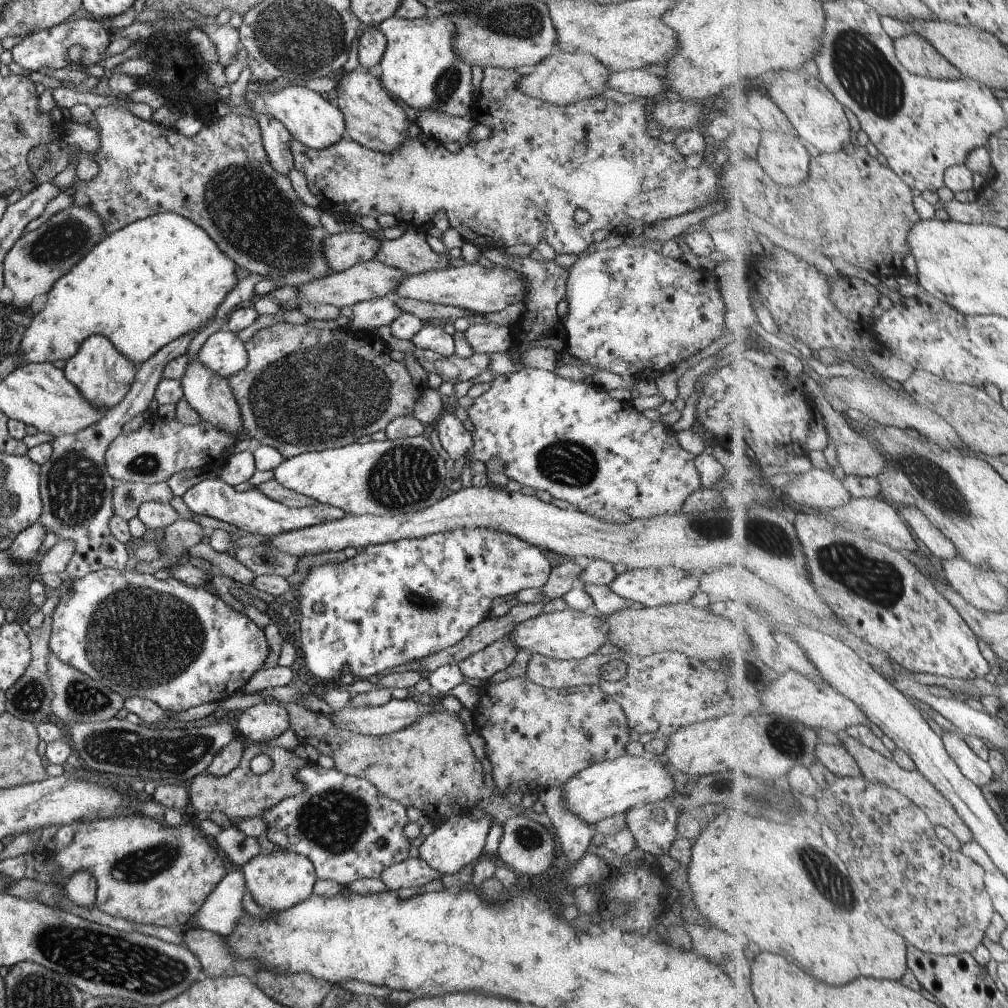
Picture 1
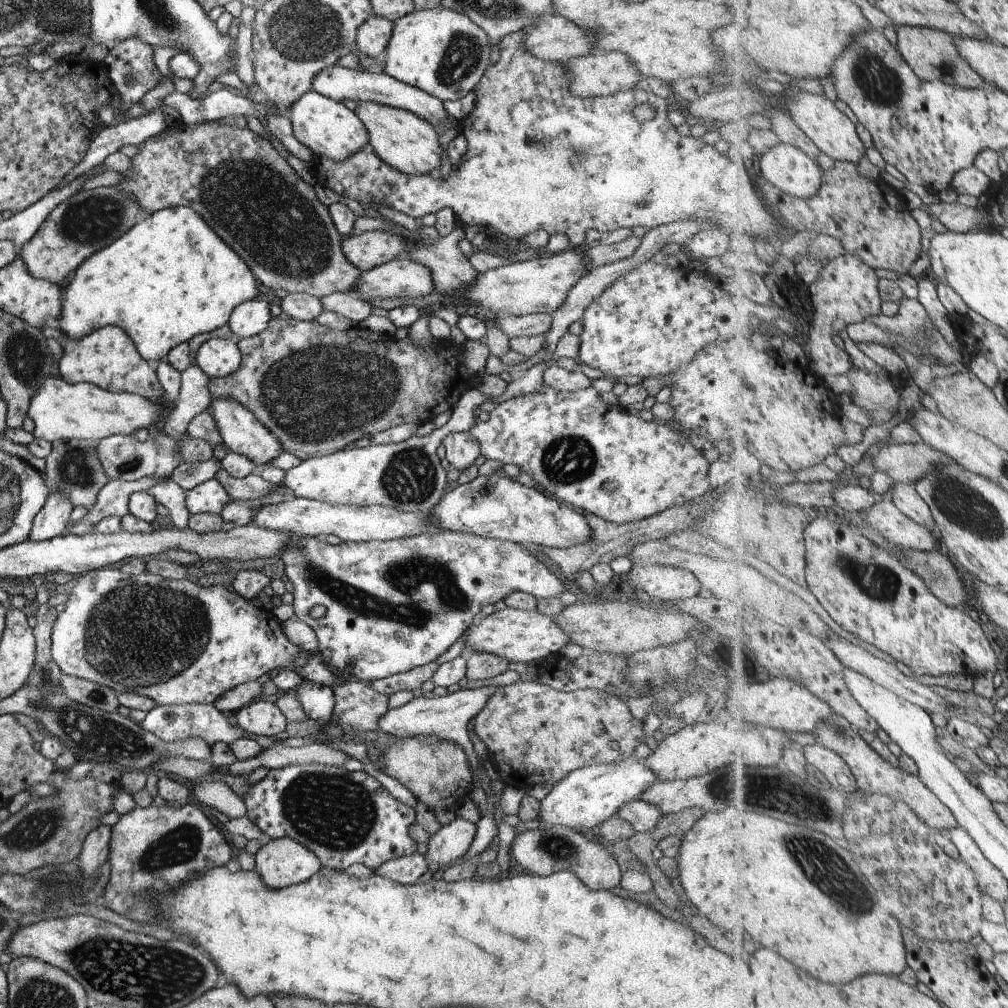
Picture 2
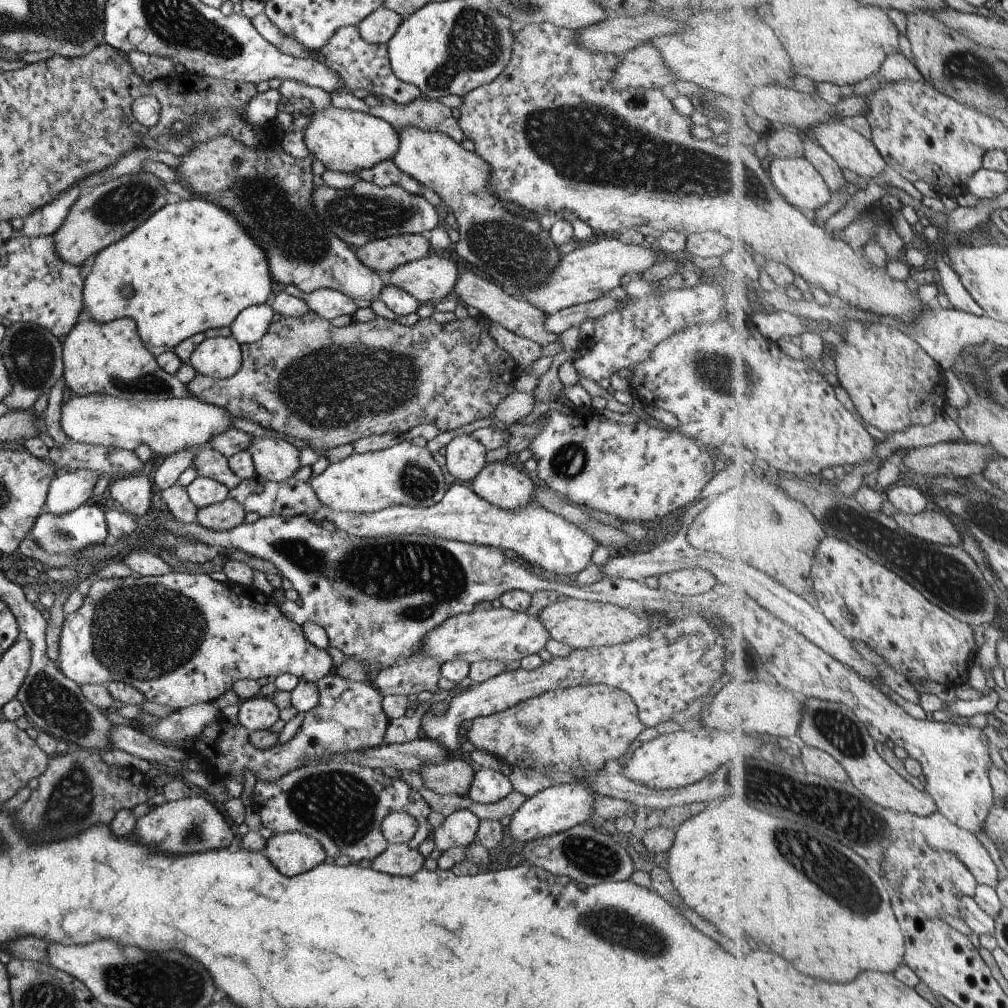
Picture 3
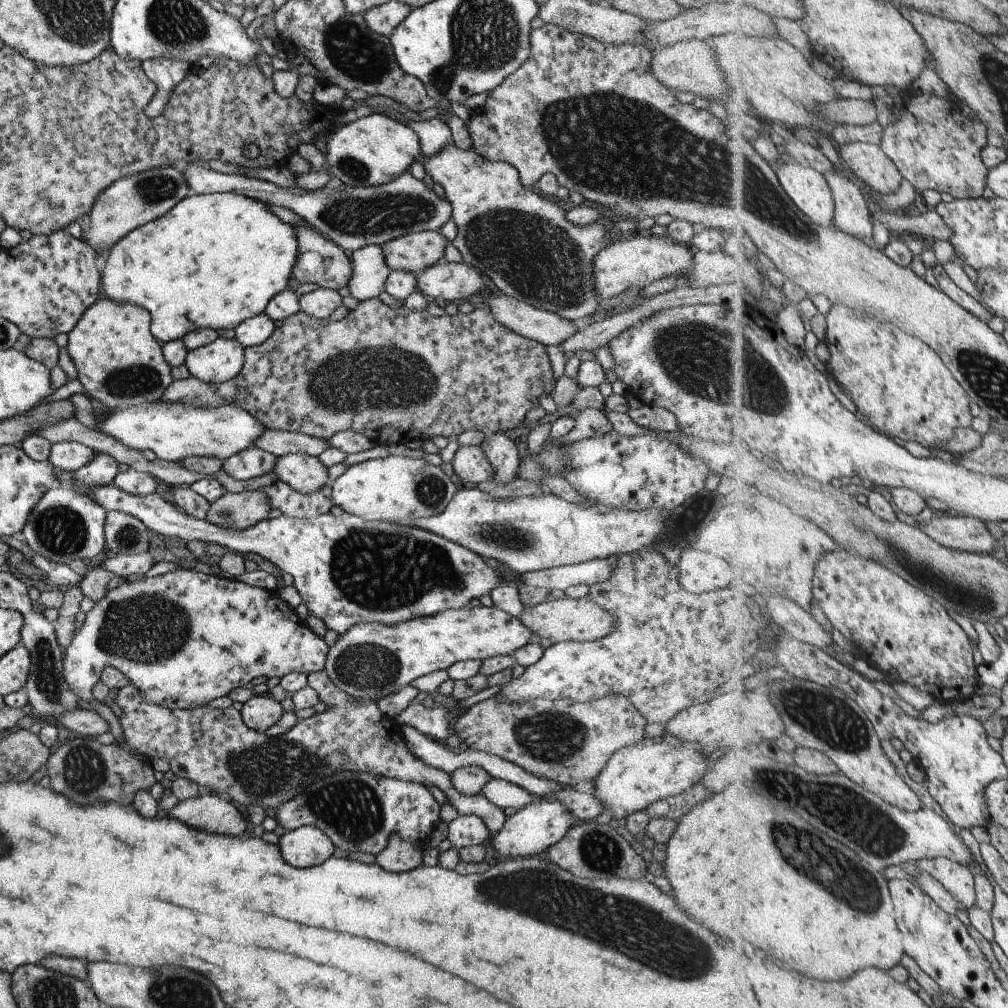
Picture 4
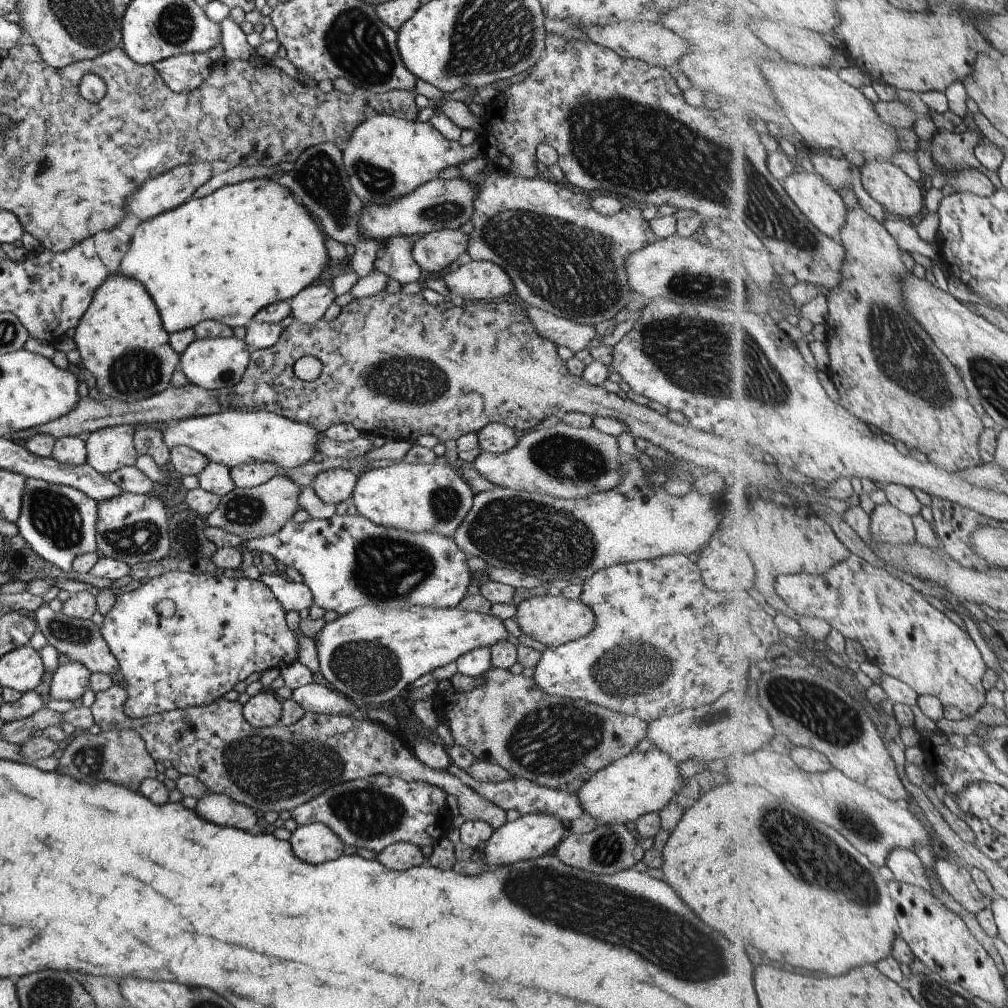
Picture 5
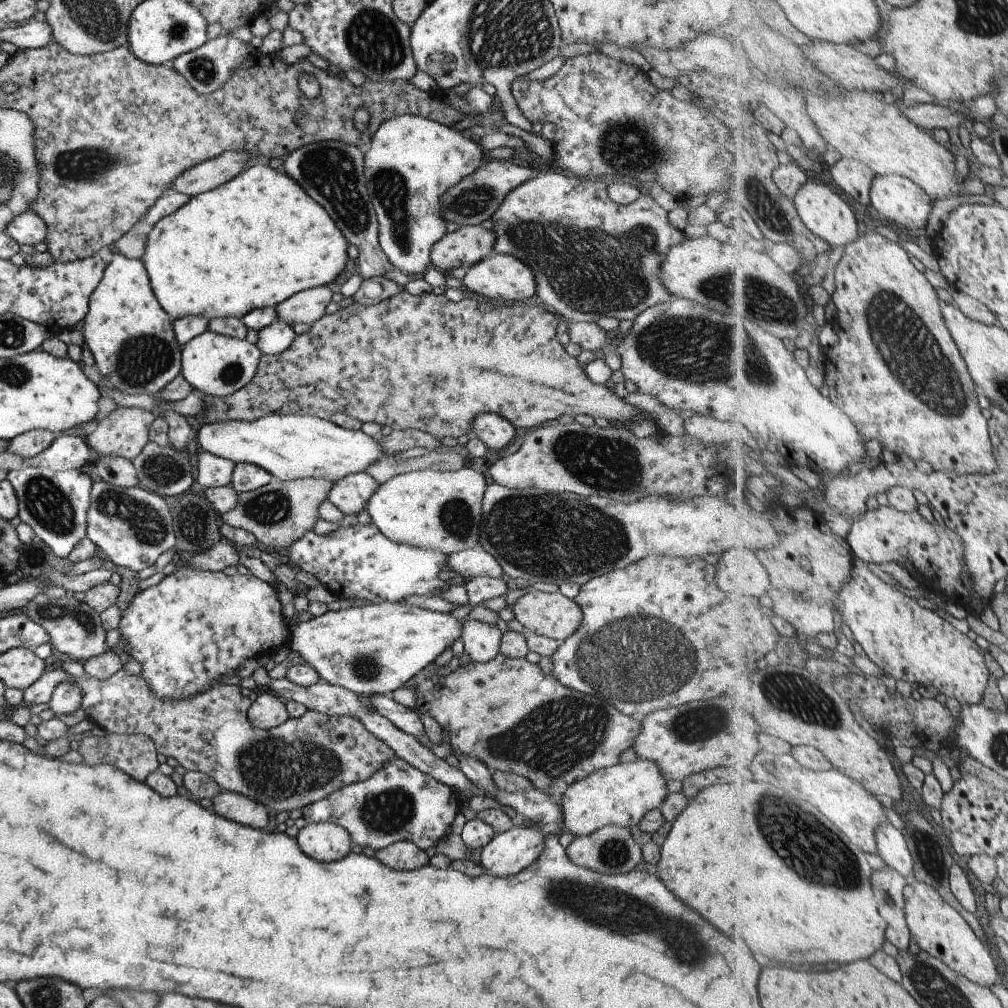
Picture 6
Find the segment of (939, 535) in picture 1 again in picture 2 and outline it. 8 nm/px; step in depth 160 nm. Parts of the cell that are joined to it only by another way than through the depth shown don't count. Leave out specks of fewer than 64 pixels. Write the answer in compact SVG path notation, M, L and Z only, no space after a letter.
M896 482L892 488L892 498L899 510L902 510L909 518L931 527L932 530L937 530L931 507L919 494L914 484Z

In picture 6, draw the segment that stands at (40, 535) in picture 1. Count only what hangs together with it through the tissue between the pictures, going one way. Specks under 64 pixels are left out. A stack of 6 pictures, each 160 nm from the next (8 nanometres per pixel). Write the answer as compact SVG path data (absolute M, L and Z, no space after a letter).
M117 407L107 416L101 418L95 425L95 430L88 434L84 440L91 448L94 455L107 455L112 457L123 457L133 460L141 452L143 446L148 441L147 428L154 419L154 414L145 409L137 407Z

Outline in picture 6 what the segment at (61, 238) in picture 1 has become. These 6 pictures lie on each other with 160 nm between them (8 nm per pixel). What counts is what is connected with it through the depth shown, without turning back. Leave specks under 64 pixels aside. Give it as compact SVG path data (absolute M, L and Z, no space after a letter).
M225 151L212 159L201 161L174 179L171 191L192 197L213 190L243 171L245 162L254 155L259 154L257 151Z

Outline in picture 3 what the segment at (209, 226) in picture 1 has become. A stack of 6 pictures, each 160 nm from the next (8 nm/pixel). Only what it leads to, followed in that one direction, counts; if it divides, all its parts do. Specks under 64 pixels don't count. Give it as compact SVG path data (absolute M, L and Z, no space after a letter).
M217 136L204 142L189 143L188 154L177 156L179 163L171 168L180 175L177 183L183 188L189 189L197 199L204 198L213 204L217 204L219 210L229 212L241 226L244 227L245 236L249 236L257 246L262 246L267 258L267 268L271 280L284 284L293 284L304 296L317 289L333 289L341 292L352 300L378 299L380 293L381 278L362 265L354 255L353 249L349 248L342 240L339 240L315 214L310 201L312 191L311 167L314 160L311 154L302 159L289 156L278 146L267 148L249 148L241 142L229 138L229 136Z

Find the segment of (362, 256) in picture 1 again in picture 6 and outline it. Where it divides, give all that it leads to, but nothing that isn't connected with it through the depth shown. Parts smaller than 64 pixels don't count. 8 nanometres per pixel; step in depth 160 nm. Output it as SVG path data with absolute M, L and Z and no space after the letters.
M480 225L451 227L429 251L431 267L449 274L458 266L468 269L494 250L492 230Z

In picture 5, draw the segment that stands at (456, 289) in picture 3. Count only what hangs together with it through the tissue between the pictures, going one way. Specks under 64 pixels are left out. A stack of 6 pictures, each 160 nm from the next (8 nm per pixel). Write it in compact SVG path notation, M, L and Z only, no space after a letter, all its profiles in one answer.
M527 307L525 310L529 322L541 338L549 339L556 347L565 346L576 354L595 338L594 326L553 316L537 307Z

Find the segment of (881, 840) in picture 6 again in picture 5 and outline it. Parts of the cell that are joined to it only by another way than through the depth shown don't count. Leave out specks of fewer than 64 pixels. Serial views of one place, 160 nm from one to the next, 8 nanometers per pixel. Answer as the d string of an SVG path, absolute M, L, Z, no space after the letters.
M907 847L893 849L889 853L887 866L894 874L894 880L923 887L934 894L926 866L912 849Z

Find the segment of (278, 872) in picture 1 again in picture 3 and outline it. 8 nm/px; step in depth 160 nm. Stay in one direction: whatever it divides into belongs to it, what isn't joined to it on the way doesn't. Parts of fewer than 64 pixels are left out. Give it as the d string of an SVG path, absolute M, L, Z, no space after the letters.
M300 832L272 835L262 852L285 876L297 876L323 862L326 856L316 838Z

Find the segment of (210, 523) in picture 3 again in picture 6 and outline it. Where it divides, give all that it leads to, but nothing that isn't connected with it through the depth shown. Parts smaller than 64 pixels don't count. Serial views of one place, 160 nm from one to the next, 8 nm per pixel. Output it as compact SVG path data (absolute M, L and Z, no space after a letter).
M272 476L265 486L238 493L236 505L219 516L219 523L251 532L261 544L281 551L312 530L320 518L318 506L326 499L331 485L323 479L282 481Z

